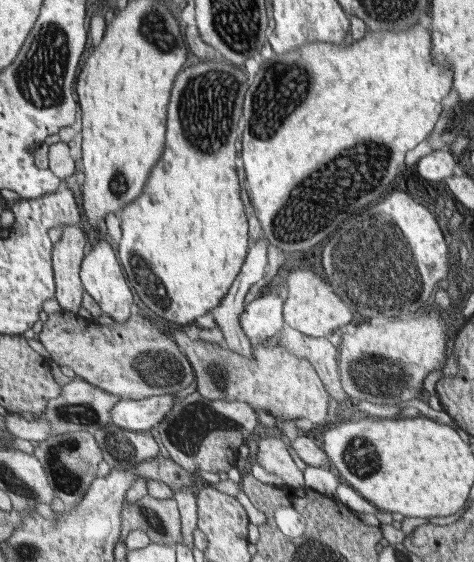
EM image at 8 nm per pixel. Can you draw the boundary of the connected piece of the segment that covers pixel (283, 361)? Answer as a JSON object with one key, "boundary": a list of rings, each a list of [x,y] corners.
{"boundary":[[[173,329],[171,331],[172,339],[180,344],[185,356],[192,361],[193,369],[196,369],[197,378],[197,393],[211,402],[226,401],[245,402],[253,407],[255,411],[265,410],[266,413],[279,420],[295,420],[299,418],[306,418],[317,426],[321,422],[327,420],[327,408],[329,408],[329,396],[325,392],[325,386],[316,369],[311,365],[311,361],[295,356],[283,347],[267,346],[259,344],[253,346],[251,358],[241,356],[238,352],[233,352],[232,349],[227,349],[218,338],[210,340],[200,340],[195,342],[187,337],[183,331]]]}

